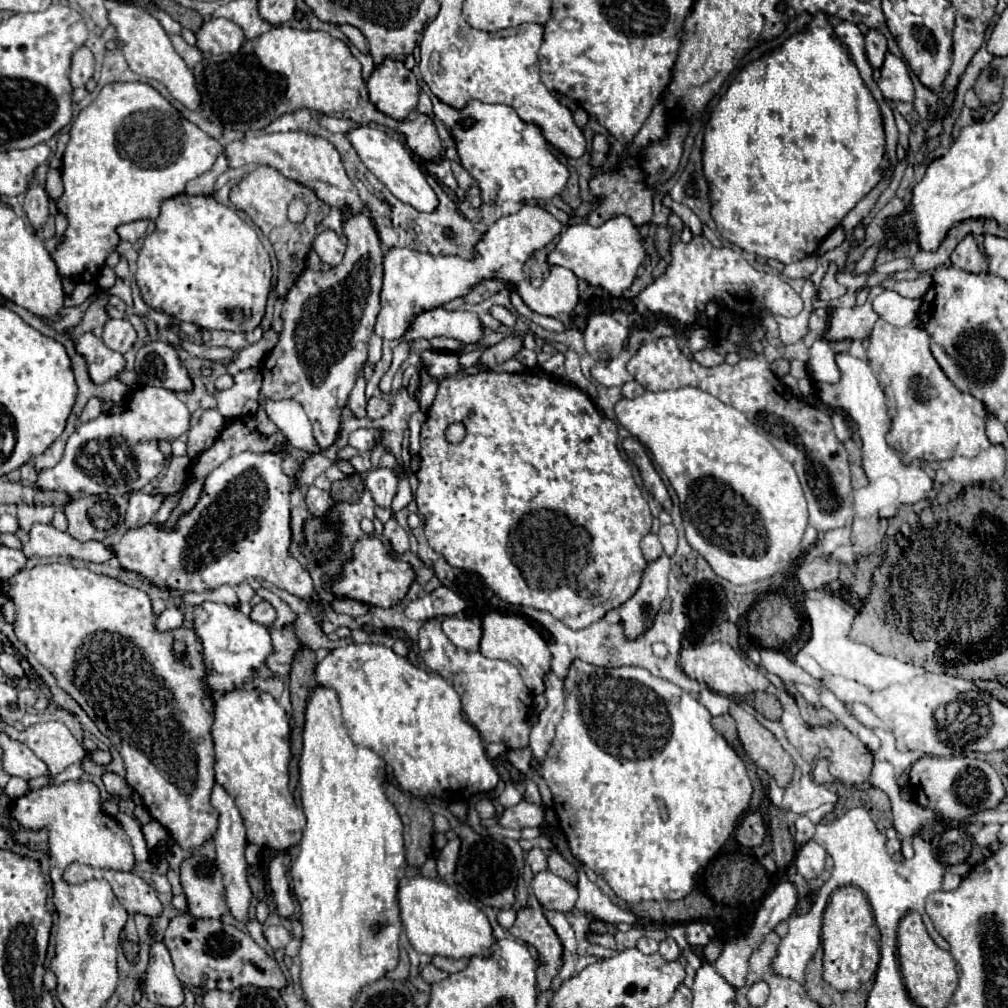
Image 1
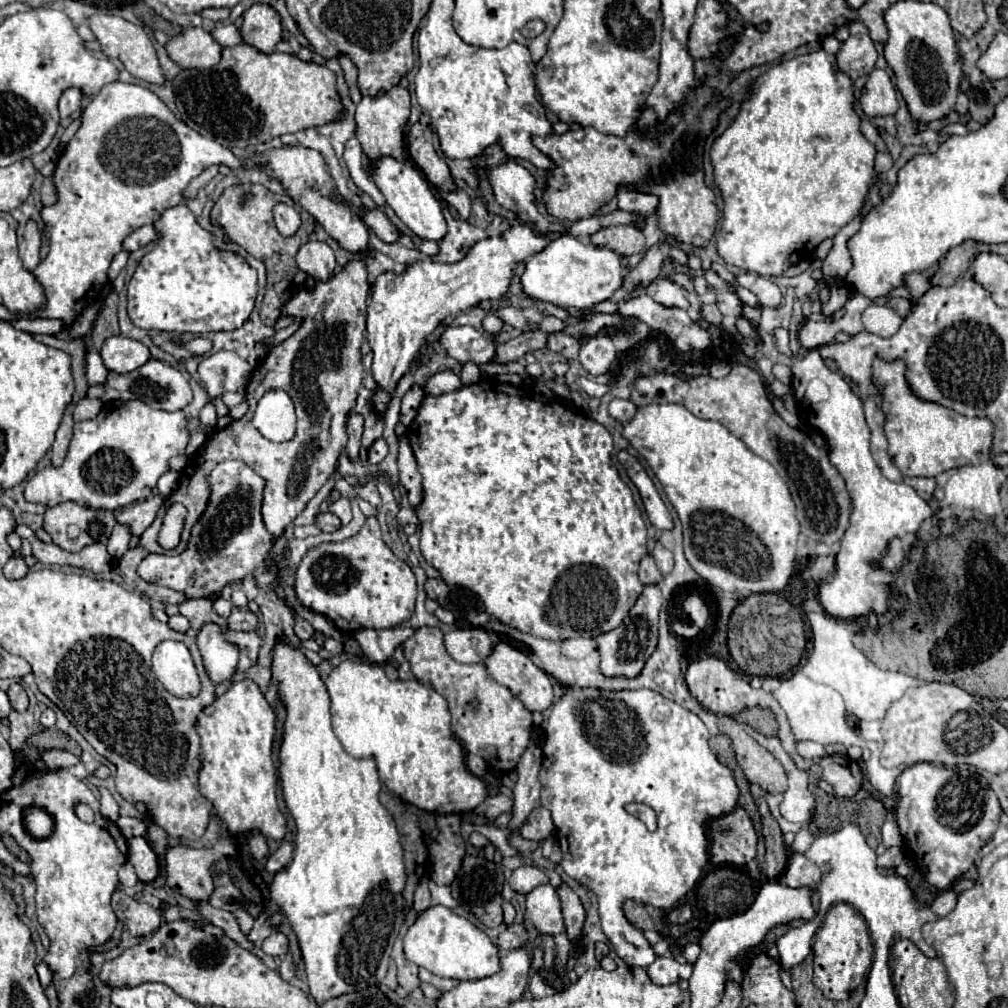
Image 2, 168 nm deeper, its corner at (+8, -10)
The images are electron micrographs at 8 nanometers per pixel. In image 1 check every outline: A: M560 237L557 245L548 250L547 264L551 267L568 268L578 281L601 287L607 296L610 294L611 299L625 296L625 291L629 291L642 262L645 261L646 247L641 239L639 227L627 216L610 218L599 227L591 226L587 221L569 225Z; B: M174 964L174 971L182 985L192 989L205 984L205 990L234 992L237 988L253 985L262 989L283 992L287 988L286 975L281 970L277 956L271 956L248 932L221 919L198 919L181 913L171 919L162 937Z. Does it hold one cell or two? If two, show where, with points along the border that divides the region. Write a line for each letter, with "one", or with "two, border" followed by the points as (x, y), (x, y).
A: one
B: one

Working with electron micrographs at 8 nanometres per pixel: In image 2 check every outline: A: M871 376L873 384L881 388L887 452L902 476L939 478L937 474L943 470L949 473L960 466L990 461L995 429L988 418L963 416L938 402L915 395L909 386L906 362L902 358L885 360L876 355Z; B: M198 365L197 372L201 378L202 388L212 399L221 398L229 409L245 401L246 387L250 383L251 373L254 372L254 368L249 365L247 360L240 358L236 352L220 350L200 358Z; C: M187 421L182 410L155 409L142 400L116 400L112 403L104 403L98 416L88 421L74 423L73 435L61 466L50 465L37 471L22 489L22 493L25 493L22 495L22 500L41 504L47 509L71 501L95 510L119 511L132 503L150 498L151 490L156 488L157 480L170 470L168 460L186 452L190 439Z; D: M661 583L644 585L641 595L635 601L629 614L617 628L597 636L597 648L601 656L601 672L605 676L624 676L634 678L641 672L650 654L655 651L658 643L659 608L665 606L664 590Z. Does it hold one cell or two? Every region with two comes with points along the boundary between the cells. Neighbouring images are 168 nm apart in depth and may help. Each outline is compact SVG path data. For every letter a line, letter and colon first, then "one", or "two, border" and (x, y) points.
A: one
B: two, border (243, 394), (239, 390), (226, 390), (220, 397)
C: one
D: one

